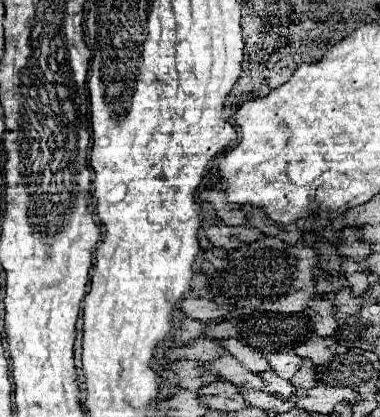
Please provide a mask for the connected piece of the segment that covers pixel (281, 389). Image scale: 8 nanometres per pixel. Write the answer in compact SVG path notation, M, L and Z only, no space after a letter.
M267 370L261 376L267 382L267 386L265 386L267 392L271 392L271 394L275 394L279 398L287 398L289 394L295 394L295 386L289 380L285 380L279 374L275 374L273 370Z

